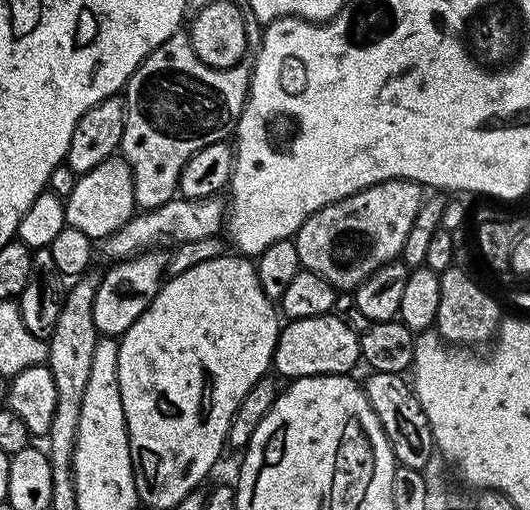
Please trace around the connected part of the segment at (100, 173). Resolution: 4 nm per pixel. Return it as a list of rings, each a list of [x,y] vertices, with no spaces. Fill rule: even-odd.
[[[116,155],[105,159],[105,163],[97,163],[93,171],[79,174],[77,187],[73,187],[73,195],[66,197],[65,204],[67,224],[77,227],[77,231],[85,231],[92,239],[113,235],[137,212],[133,171],[129,163]]]

